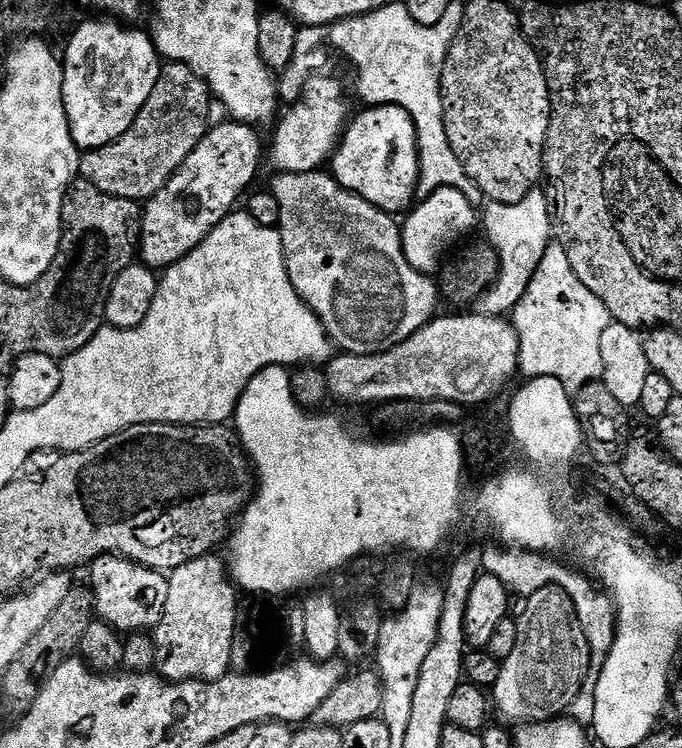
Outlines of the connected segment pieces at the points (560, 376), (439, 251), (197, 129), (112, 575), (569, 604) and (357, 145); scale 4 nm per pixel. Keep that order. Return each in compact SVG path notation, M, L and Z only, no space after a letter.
M558 242L549 243L543 262L531 279L526 294L512 313L512 323L519 336L518 370L527 379L534 377L557 378L569 395L575 396L586 385L599 381L604 374L602 366L602 336L613 323L612 315L597 295L583 286L573 272L566 252Z
M456 192L441 193L440 195L432 193L429 197L421 199L403 217L405 220L402 220L400 237L406 254L406 262L410 262L410 266L414 270L425 274L439 273L446 257L461 243L459 240L475 224L477 227L478 208L475 206L476 204L471 199L465 195L457 195Z
M175 62L165 63L132 128L113 144L85 151L80 157L80 176L111 196L137 202L151 200L166 182L170 182L182 162L186 162L188 155L208 133L208 111L212 104L214 97L208 91L208 85L193 68Z
M100 556L90 565L92 582L90 588L95 595L95 615L121 634L147 633L154 630L162 622L166 610L166 598L170 598L168 576L157 572L155 568L147 568L127 560L125 556Z
M555 584L548 585L542 590L538 590L532 596L527 597L526 603L528 604L524 608L524 613L518 616L516 625L518 626L518 646L514 650L514 654L510 654L510 658L503 660L500 666L500 673L498 674L498 682L495 688L491 689L490 696L494 701L494 708L501 712L508 720L513 720L513 725L526 725L537 724L540 721L549 721L553 718L560 718L565 715L571 709L572 703L578 698L579 694L586 687L586 681L584 679L588 676L588 671L592 668L592 652L594 652L593 645L588 644L586 635L582 632L581 623L576 624L578 614L572 616L572 609L575 608L574 602L564 593L563 589L557 587Z
M393 104L368 106L360 117L353 119L345 127L336 151L330 157L330 172L336 181L346 190L358 194L366 202L389 214L403 213L411 209L417 195L417 184L420 181L420 149L417 147L415 122L408 111Z

